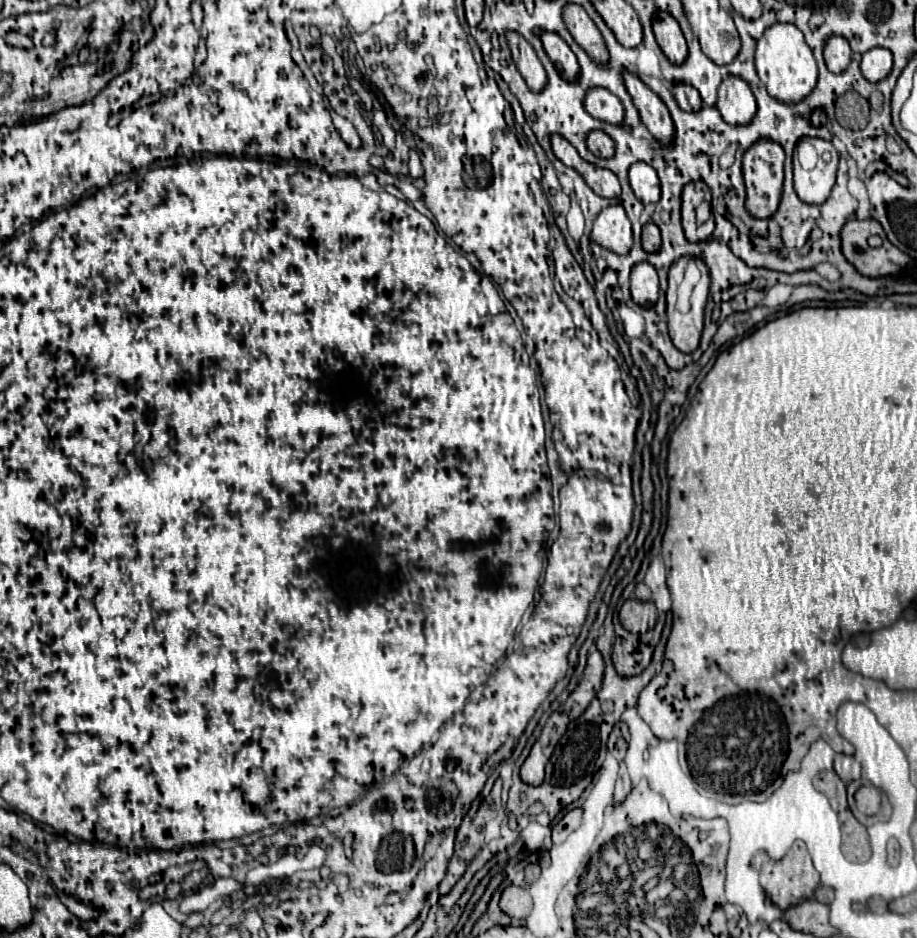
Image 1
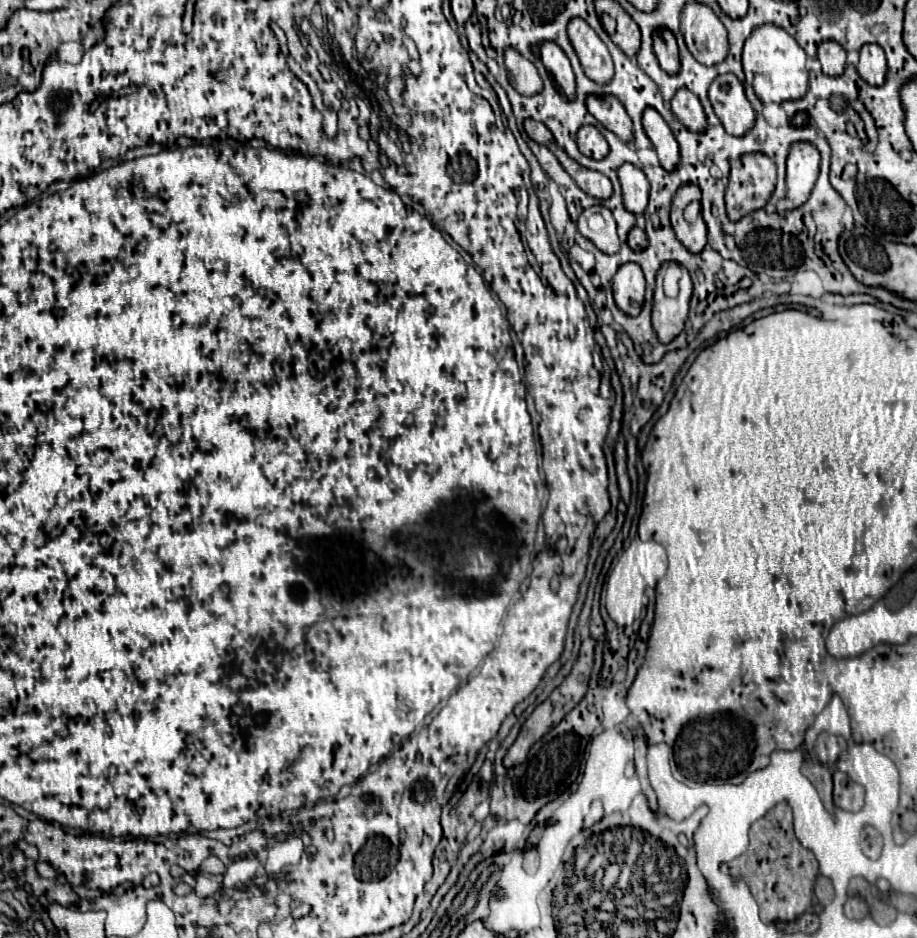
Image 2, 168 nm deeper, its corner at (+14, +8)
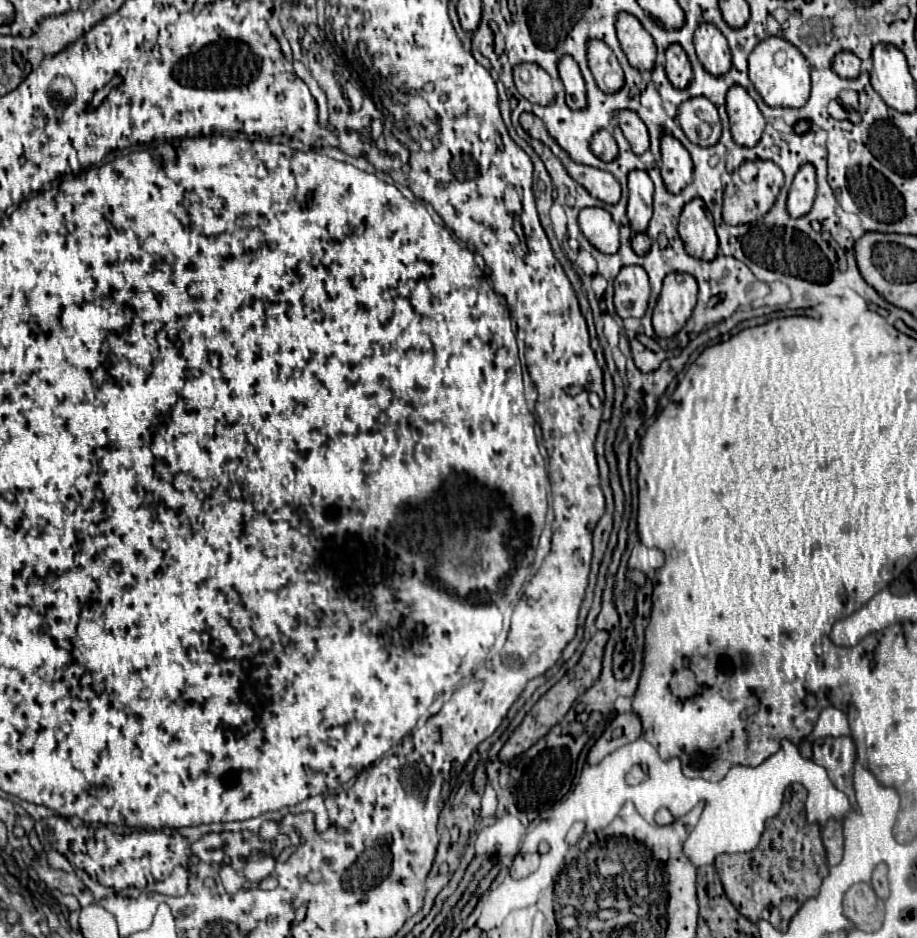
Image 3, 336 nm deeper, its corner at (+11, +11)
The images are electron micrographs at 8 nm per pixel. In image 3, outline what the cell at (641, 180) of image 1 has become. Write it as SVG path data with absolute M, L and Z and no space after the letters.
M635 170L629 174L629 204L627 218L633 234L645 232L653 214L653 182L643 170Z

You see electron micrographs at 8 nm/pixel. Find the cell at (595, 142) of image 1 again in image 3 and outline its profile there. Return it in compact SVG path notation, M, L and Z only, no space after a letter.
M601 130L593 136L593 142L591 142L591 150L597 158L601 158L603 162L613 162L617 156L619 156L619 148L617 148L617 142L613 138L613 134L609 130Z

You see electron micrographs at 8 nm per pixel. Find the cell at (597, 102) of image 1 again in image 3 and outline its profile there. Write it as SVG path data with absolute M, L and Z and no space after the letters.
M623 110L617 114L617 122L625 134L625 138L629 140L633 152L637 156L641 156L643 152L649 150L649 132L647 132L647 126L643 124L643 120L631 112L631 110Z

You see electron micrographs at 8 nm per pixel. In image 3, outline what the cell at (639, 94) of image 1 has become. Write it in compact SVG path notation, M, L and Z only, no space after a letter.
M663 136L661 140L661 176L671 194L679 194L691 178L693 162L689 152L673 136Z

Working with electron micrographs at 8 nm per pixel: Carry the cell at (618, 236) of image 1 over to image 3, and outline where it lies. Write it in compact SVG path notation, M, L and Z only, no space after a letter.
M583 208L579 212L579 228L583 236L603 254L615 254L619 250L619 228L611 220L611 214L603 208Z

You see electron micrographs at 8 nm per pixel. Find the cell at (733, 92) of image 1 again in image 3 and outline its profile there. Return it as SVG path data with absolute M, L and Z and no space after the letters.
M731 88L727 94L727 114L731 120L731 136L739 146L755 146L765 130L765 118L745 88Z

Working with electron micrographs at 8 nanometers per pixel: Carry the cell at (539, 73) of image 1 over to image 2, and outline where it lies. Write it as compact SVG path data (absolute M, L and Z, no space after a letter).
M508 47L504 53L504 63L508 69L508 79L520 95L536 95L542 87L542 79L528 59L524 59L516 49Z

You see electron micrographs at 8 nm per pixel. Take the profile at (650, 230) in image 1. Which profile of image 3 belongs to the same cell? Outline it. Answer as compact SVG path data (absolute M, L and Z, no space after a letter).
M639 232L639 234L635 234L635 236L633 236L631 246L633 246L635 254L643 256L643 254L647 254L647 252L649 252L649 248L651 248L651 240L649 240L649 236L647 236L647 234Z

